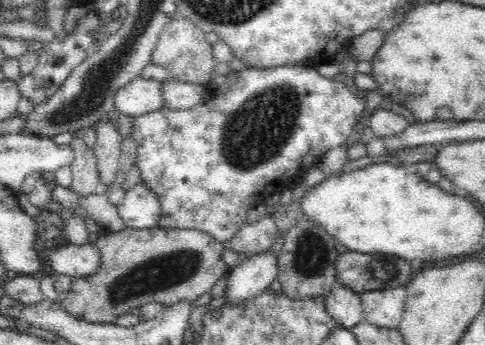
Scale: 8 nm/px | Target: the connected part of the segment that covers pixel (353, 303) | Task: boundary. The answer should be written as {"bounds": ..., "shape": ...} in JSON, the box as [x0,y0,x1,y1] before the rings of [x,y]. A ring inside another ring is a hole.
{"bounds":[325,285,363,329],"shape":[[[340,285],[335,286],[334,289],[326,296],[325,304],[329,316],[336,320],[336,324],[338,326],[351,329],[363,319],[361,295],[350,288]]]}

